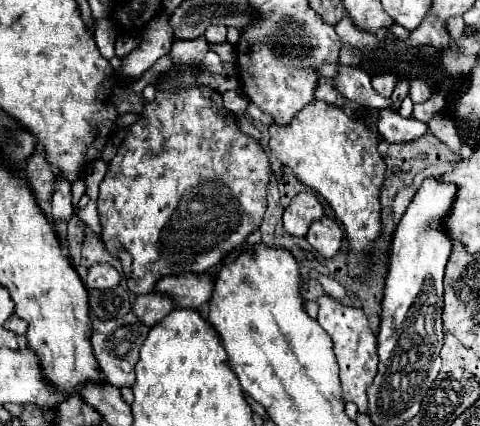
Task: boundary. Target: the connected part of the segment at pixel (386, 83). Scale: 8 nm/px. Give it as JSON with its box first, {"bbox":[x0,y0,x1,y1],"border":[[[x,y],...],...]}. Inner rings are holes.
{"bbox":[372,73,400,97],"border":[[[392,73],[374,75],[374,77],[372,77],[372,87],[374,87],[374,91],[376,91],[378,95],[382,95],[382,97],[390,97],[398,81],[400,81],[400,77],[398,77],[398,75],[392,75]]]}

